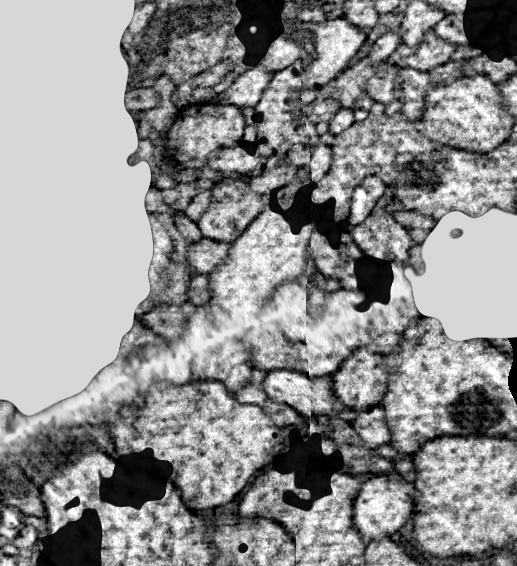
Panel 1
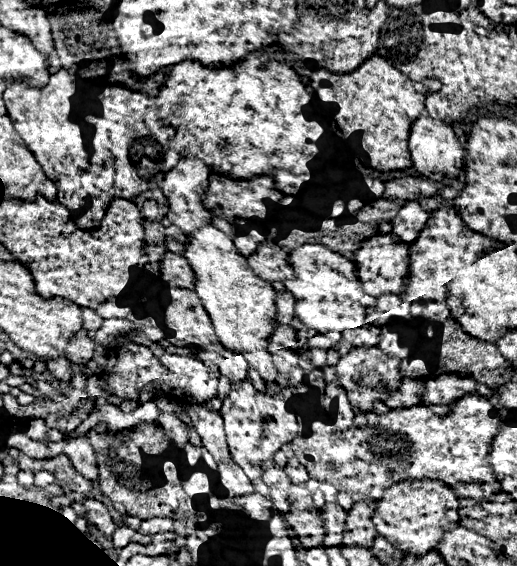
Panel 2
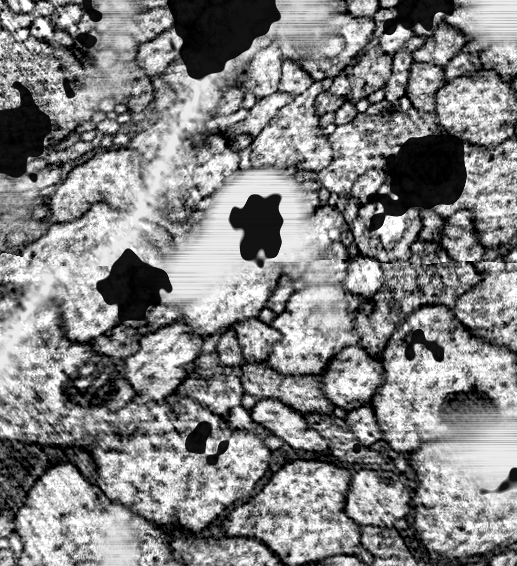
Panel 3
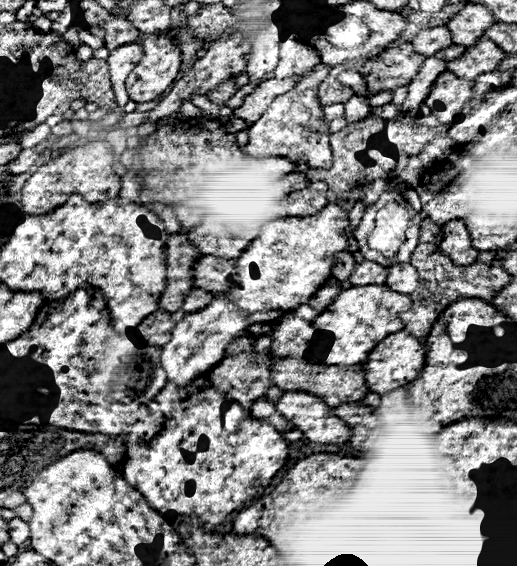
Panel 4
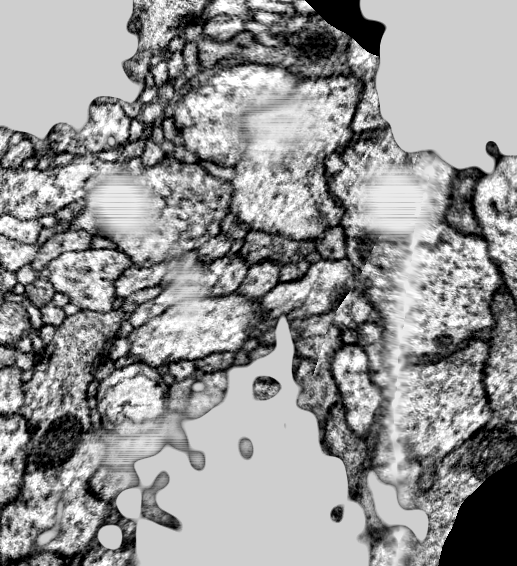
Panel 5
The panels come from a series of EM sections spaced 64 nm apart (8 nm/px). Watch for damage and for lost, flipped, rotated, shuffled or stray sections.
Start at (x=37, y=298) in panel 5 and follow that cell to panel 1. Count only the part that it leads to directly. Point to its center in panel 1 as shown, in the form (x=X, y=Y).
(x=320, y=112)

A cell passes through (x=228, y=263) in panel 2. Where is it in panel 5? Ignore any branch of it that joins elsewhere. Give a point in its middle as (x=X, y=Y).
(x=194, y=327)

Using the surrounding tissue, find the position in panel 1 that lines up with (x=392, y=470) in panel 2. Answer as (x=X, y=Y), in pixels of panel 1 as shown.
(x=433, y=151)

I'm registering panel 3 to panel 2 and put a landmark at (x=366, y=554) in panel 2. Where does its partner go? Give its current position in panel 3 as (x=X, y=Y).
(x=435, y=59)

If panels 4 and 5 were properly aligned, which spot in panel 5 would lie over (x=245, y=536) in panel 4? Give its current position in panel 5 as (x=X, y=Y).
(x=493, y=355)

